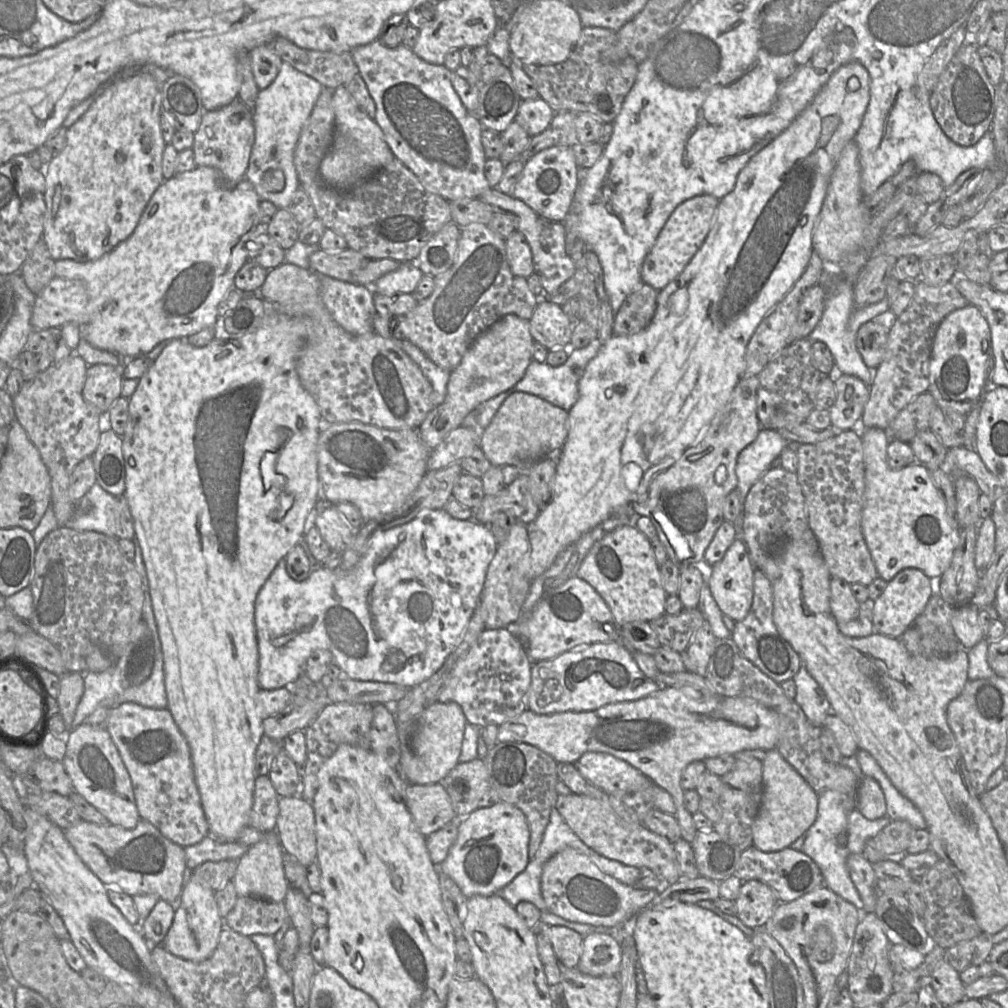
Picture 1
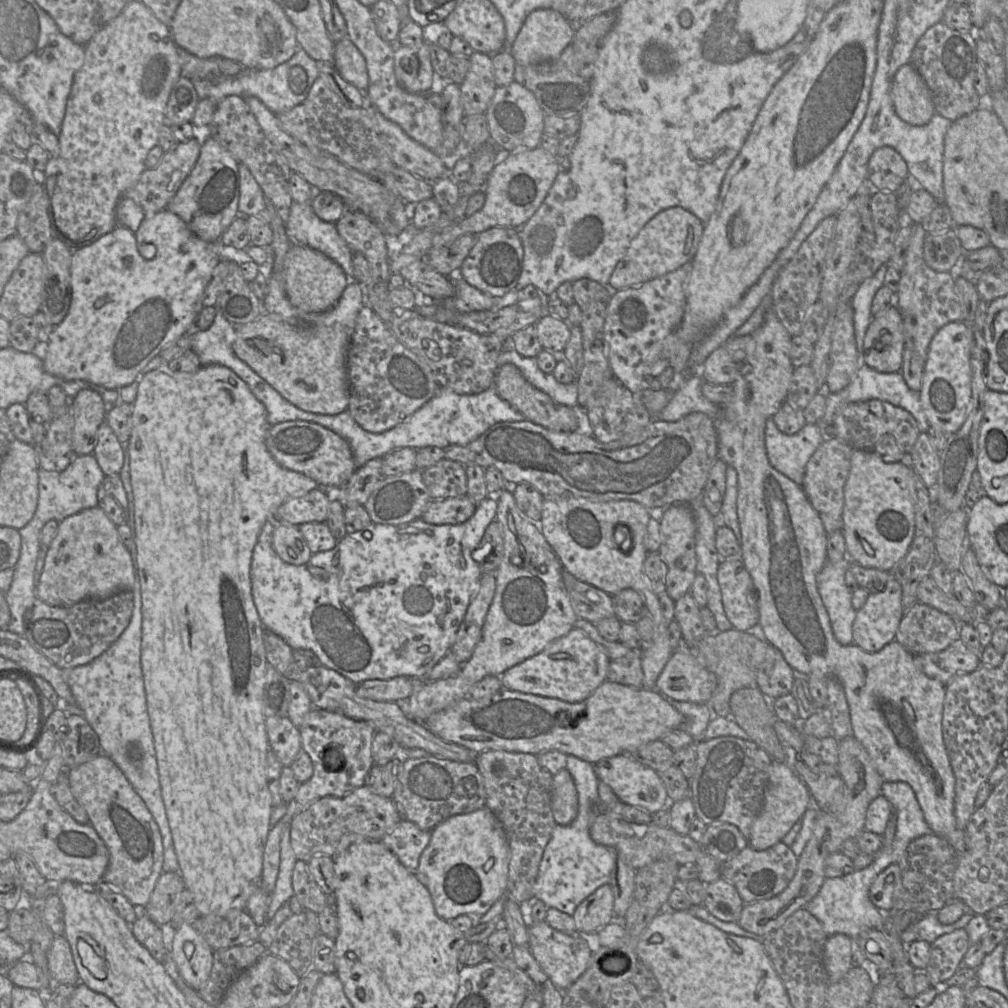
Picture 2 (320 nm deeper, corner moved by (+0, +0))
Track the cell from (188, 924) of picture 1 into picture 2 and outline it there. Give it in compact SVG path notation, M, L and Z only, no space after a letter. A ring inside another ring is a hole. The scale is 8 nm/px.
M191 924L176 928L169 953L182 979L191 988L198 991L208 982L214 951Z

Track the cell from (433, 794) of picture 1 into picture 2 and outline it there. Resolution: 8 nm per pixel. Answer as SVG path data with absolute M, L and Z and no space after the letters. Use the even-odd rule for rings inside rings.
M363 785L343 797L323 797L297 814L290 823L291 847L297 860L306 863L315 855L335 857L354 842L380 841L400 821L392 797L380 796L367 785Z

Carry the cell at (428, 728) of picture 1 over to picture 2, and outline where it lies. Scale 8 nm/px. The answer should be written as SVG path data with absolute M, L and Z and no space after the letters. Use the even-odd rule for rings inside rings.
M506 484L498 494L496 520L502 527L504 549L501 563L495 572L496 591L485 618L481 639L471 658L461 666L456 675L432 682L419 680L419 686L410 695L408 702L403 704L407 717L418 723L425 723L433 714L466 698L470 689L484 677L500 677L513 666L542 652L553 641L567 635L578 619L562 580L562 564L543 536L538 523L528 520L520 513L512 492L513 486Z

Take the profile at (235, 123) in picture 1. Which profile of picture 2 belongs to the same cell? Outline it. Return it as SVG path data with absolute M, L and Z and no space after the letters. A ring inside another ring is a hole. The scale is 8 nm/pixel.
M211 136L202 140L199 158L166 209L178 215L200 239L219 243L221 235L237 217L240 196L239 161Z

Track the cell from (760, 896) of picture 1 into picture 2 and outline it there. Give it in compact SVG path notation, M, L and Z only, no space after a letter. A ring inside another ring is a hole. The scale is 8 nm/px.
M721 876L706 884L703 905L722 921L738 922L745 904L735 886Z

